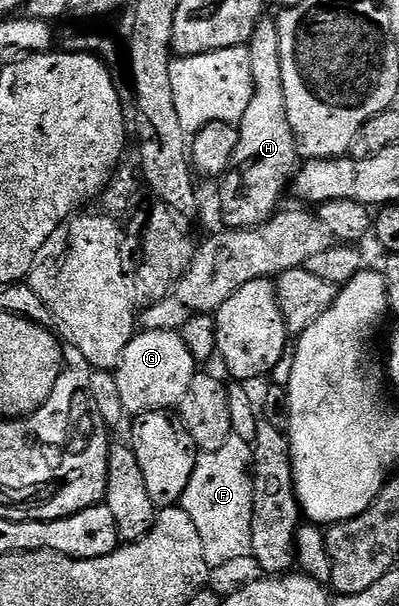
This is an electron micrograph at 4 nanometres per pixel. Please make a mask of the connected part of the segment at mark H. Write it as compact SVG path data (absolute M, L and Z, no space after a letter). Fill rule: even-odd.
M263 17L256 24L252 32L248 49L251 56L252 80L254 81L254 95L248 104L248 112L244 112L242 121L238 126L238 143L236 152L230 161L230 168L221 179L220 196L234 196L234 228L256 226L266 221L271 214L279 209L278 201L282 193L287 193L288 183L296 170L296 163L300 154L296 149L294 133L288 124L288 108L284 100L284 72L280 68L280 32L277 21L273 17Z

